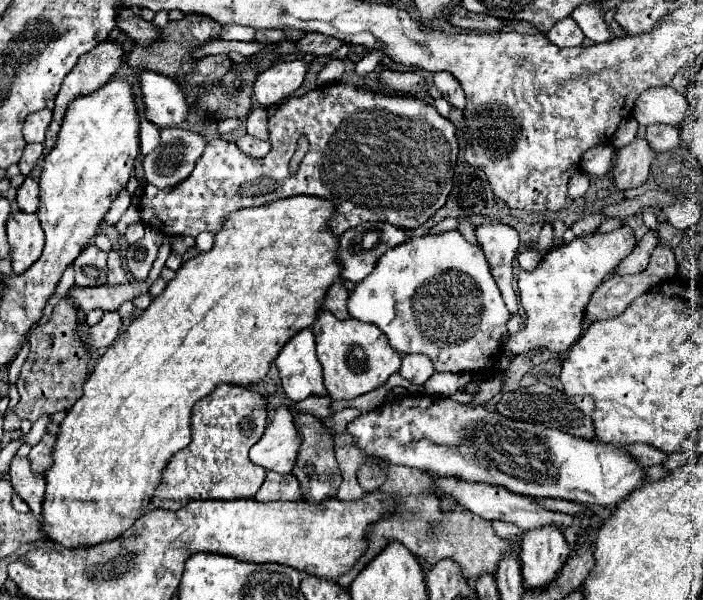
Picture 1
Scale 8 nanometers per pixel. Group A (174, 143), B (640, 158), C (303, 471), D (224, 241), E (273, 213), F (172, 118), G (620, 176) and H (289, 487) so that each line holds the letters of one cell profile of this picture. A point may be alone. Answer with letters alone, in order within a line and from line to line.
A
B G
C
D E
F
H

